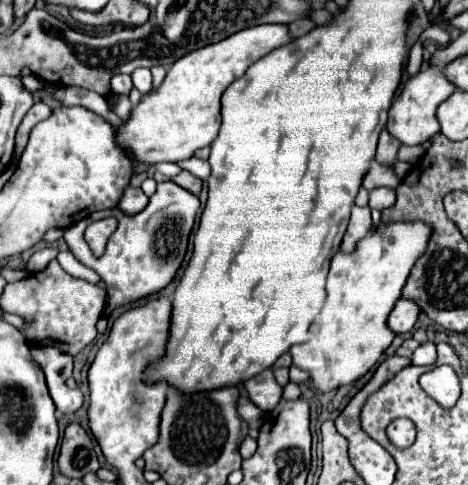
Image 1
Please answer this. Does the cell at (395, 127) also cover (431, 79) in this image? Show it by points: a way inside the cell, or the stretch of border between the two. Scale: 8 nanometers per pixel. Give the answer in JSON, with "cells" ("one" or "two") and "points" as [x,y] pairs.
{"cells":"one","points":[[396,127],[405,95]]}

